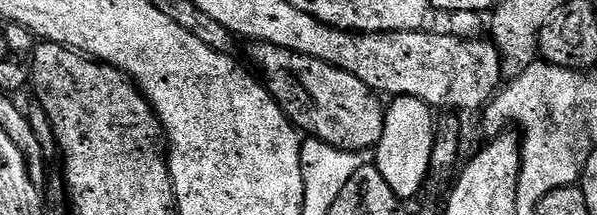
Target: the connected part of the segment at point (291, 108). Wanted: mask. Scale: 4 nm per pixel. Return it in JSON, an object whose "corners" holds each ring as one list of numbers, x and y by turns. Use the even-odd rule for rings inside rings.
{"corners":[[259,41,250,49,253,50,250,51,249,57,257,64,256,72,267,82,269,94,277,100,281,110,286,113,302,134,327,143,331,147,339,147,343,151,352,153,376,150,383,135,386,106,383,104,382,98,367,87,367,83,359,83,359,79,355,79,355,75,351,75,331,63,320,61,311,55,299,55,295,51,287,51,287,47,275,47,271,43]]}

